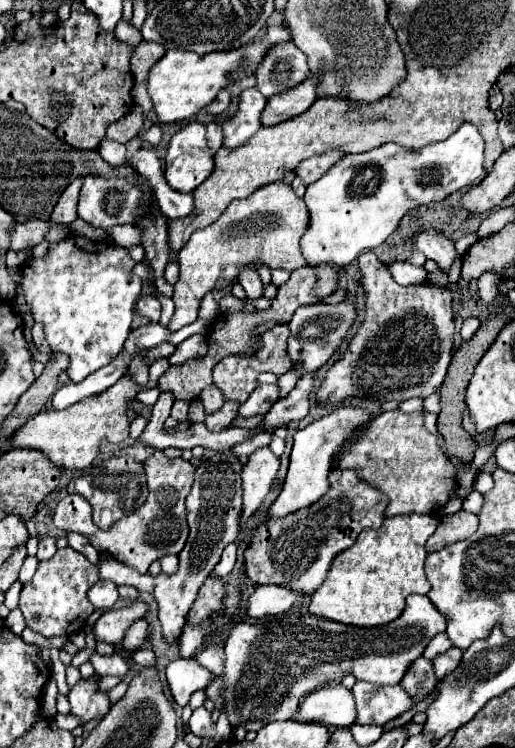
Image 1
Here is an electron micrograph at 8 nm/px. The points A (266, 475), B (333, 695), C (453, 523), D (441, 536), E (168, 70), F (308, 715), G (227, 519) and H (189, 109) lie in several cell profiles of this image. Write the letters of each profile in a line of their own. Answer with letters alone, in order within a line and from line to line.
A
B F
C D
E H
G

